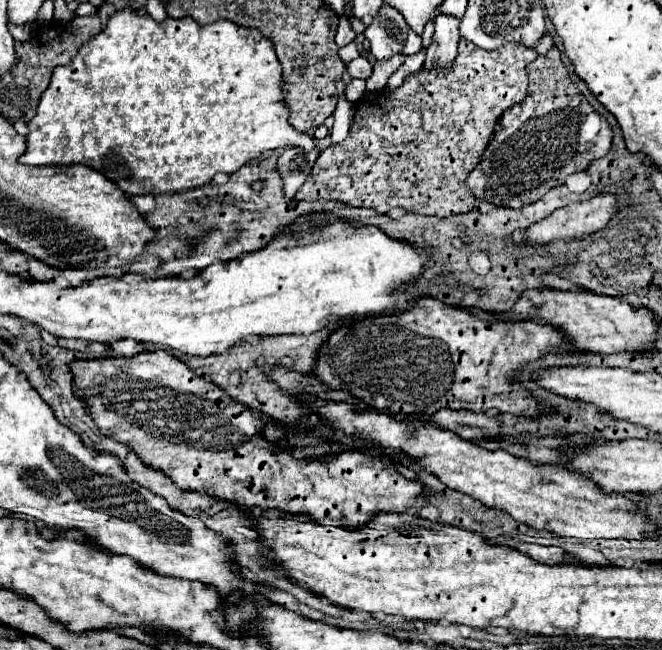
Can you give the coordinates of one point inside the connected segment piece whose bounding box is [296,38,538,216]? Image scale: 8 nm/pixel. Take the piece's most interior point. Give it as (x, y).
(414, 149)

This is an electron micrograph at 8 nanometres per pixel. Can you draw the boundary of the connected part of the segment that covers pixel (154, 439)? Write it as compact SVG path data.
M166 350L142 352L132 360L74 360L72 366L76 396L88 402L88 410L102 434L128 444L146 464L174 478L174 484L182 490L204 490L248 508L304 512L316 522L342 528L360 528L378 512L404 512L408 508L420 510L424 506L422 486L416 480L404 478L388 458L382 460L376 454L360 450L344 450L340 454L330 454L330 458L294 458L292 450L262 436L266 424L254 416L246 404L234 402L234 398L230 398L220 386L196 376L184 366L184 362Z

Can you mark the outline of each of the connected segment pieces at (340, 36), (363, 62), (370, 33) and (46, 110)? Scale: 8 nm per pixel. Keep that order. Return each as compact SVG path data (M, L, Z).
M340 16L340 26L338 26L338 32L336 32L336 44L342 48L346 46L350 40L356 38L356 32L352 30L350 26L350 20L346 16Z
M363 56L350 60L346 64L346 70L350 72L352 78L367 80L372 75L372 64Z
M384 4L372 24L364 30L364 36L370 42L370 52L376 56L376 60L384 62L404 48L408 24L396 8Z
M126 8L120 12L114 12L106 24L106 30L102 30L98 36L88 40L80 46L76 58L68 66L58 66L52 72L52 82L46 88L46 92L40 98L40 104L36 108L36 116L28 122L28 136L26 136L26 152L18 158L20 164L30 166L70 166L70 164L84 164L98 172L102 172L108 180L118 184L128 196L138 194L166 194L166 192L180 192L190 190L196 186L204 186L212 180L214 174L224 172L232 174L242 164L258 158L262 152L284 148L284 146L300 146L303 150L312 150L316 144L312 136L306 132L294 130L294 126L288 124L288 108L284 106L282 94L282 68L274 54L274 46L270 40L266 40L258 30L246 30L238 24L232 24L230 20L216 20L208 26L198 26L196 20L190 16L182 20L168 18L166 22L158 24L148 14L136 14L134 10Z

